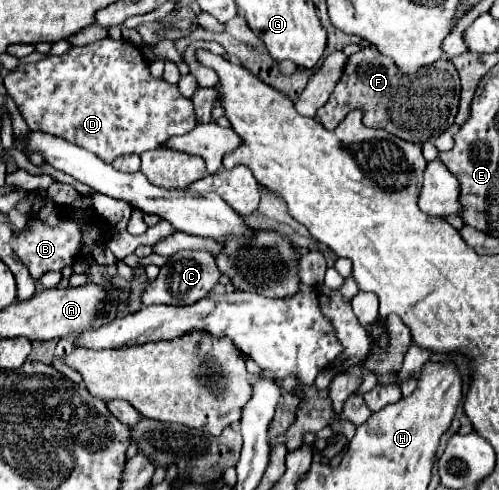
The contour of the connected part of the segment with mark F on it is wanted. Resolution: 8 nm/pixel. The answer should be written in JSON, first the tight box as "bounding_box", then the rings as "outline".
{"bounding_box":[316,45,460,143],"outline":[[[366,45],[348,59],[336,89],[332,91],[326,105],[318,109],[316,117],[326,129],[334,129],[348,111],[364,107],[362,123],[366,127],[384,129],[412,143],[424,143],[442,135],[454,123],[458,99],[460,77],[450,61],[442,59],[424,69],[418,69],[412,75],[406,75],[392,63],[392,59],[380,55],[376,47]]]}

